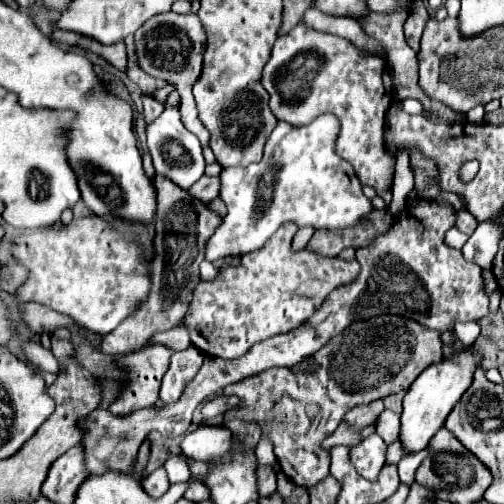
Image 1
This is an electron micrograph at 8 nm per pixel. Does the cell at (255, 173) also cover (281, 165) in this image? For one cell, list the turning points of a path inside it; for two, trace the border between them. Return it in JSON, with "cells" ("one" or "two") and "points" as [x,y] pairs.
{"cells":"one","points":[[268,167]]}

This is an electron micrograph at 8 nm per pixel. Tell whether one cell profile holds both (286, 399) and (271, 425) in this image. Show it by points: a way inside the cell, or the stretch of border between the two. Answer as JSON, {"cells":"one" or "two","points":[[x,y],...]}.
{"cells":"one","points":[[279,413]]}

